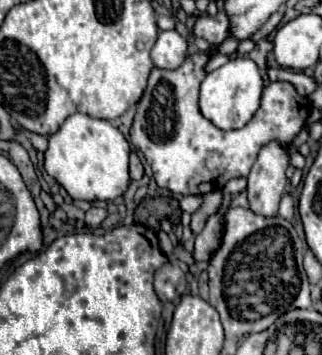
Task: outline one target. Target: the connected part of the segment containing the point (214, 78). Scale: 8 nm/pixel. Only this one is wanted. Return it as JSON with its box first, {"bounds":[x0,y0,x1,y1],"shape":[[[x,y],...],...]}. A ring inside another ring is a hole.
{"bounds":[199,57,263,131],"shape":[[[249,57],[231,59],[229,63],[211,71],[203,79],[201,93],[199,93],[199,109],[203,117],[207,117],[215,127],[223,131],[241,129],[257,111],[261,89],[263,89],[263,79],[259,75],[259,67],[255,65],[255,61]]]}

